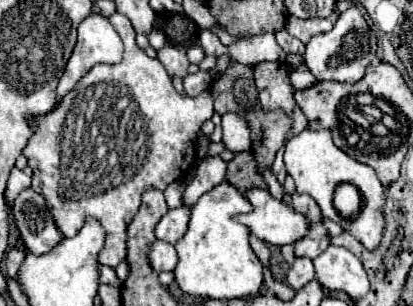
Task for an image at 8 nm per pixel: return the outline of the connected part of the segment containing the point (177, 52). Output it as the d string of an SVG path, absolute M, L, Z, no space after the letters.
M167 42L159 52L157 58L163 62L165 70L169 72L169 76L185 76L187 68L189 68L189 60L185 56L185 50L181 46L171 46L171 42Z

